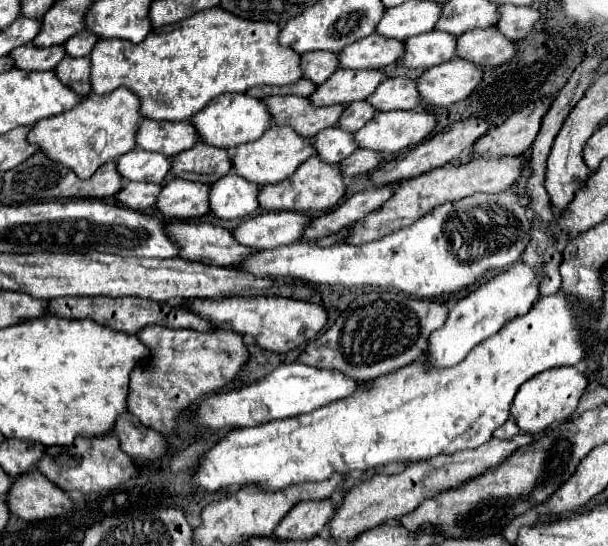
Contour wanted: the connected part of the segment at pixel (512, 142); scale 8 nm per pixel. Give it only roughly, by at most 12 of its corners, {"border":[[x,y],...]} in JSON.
{"border":[[553,97],[529,103],[491,129],[473,155],[525,153]]}

